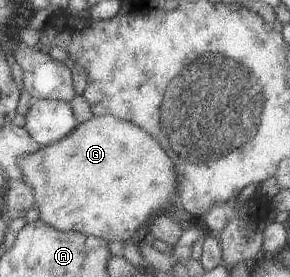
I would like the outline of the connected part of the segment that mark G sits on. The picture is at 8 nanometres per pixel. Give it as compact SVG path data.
M93 115L75 126L75 130L59 142L40 147L33 154L20 156L17 166L23 174L22 182L33 192L40 222L60 232L75 232L103 241L125 243L139 227L156 217L155 211L160 206L171 205L171 191L177 194L177 172L163 148L145 134L143 128L110 115Z

